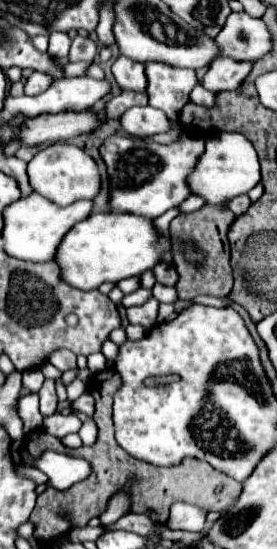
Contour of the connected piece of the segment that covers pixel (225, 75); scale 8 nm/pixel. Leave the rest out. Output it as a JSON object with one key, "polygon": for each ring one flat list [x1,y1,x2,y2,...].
{"polygon":[[218,58,208,66,208,72,200,80,200,84,218,94,224,90,236,90,244,78,250,74,252,62,236,62,232,58]]}

